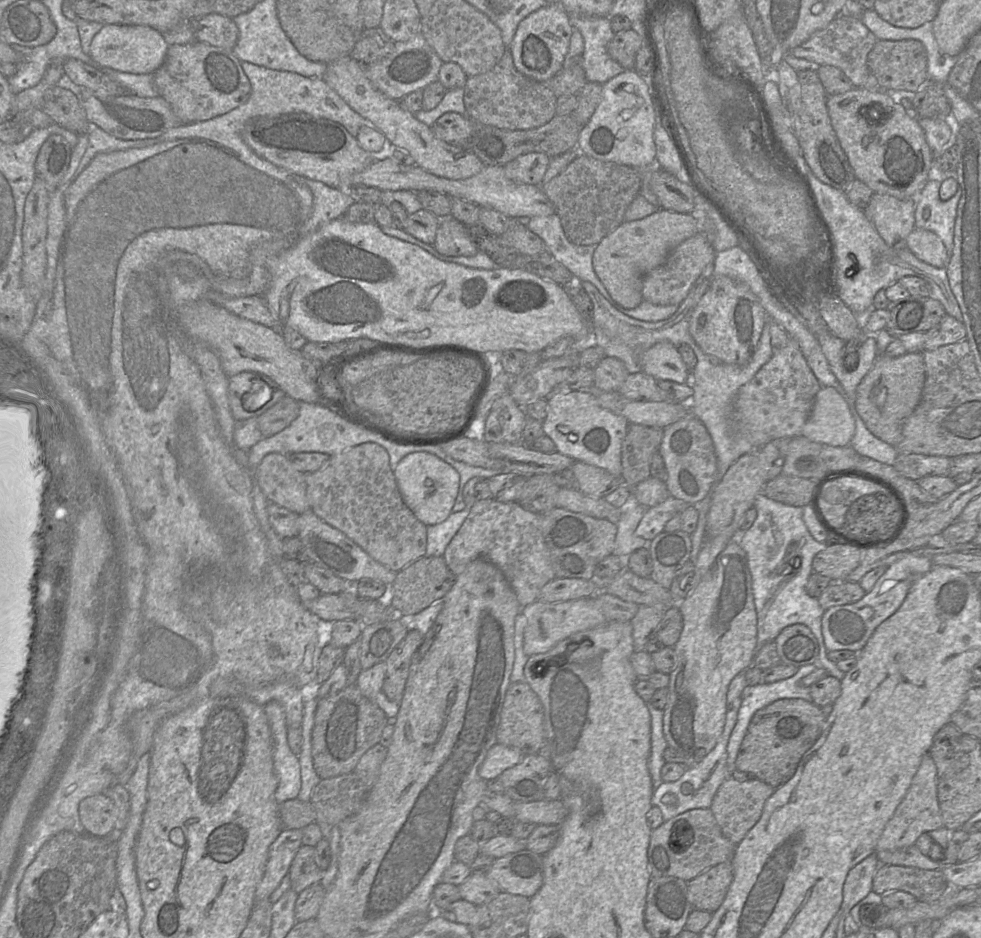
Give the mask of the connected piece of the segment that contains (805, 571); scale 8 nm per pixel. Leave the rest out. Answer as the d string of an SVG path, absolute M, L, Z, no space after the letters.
M763 492L754 500L757 518L746 531L738 534L738 543L747 554L752 575L752 589L757 612L757 644L755 655L766 643L774 641L787 626L804 624L810 628L819 644L819 665L828 675L839 680L844 677L827 655L822 633L824 609L818 598L806 592L806 584L813 570L813 559L829 544L818 542L803 521L804 507L795 507L768 498Z

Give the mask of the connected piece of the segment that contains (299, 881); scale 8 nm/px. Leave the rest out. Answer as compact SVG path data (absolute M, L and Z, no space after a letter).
M302 845L297 851L289 872L291 887L296 893L300 893L306 888L320 884L323 871L315 862L315 848Z

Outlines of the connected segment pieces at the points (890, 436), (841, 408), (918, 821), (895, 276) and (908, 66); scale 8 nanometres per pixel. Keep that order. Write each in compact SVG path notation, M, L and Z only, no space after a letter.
M879 352L872 368L856 389L856 411L873 435L896 446L902 439L904 423L921 400L924 382L923 353L906 352L897 357L888 357Z
M822 387L800 435L823 446L849 446L855 420L846 400L833 388Z
M929 753L925 754L912 778L910 787L887 822L876 844L876 851L895 851L915 843L925 832L944 827L937 797L937 768Z
M806 166L809 182L815 193L819 209L827 222L834 245L834 279L838 297L850 308L856 317L870 308L873 297L881 289L908 275L919 276L930 287L930 297L938 300L946 314L962 321L959 304L951 290L945 267L934 267L919 260L909 249L894 249L886 244L863 211L853 206L843 190L820 181Z
M914 39L878 40L867 57L867 66L884 91L915 93L928 81L927 53L924 45Z

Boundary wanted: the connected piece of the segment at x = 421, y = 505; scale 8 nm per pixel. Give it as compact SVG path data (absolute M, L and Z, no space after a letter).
M412 452L399 461L393 473L403 502L425 526L439 524L452 513L460 476L449 464L428 452Z

